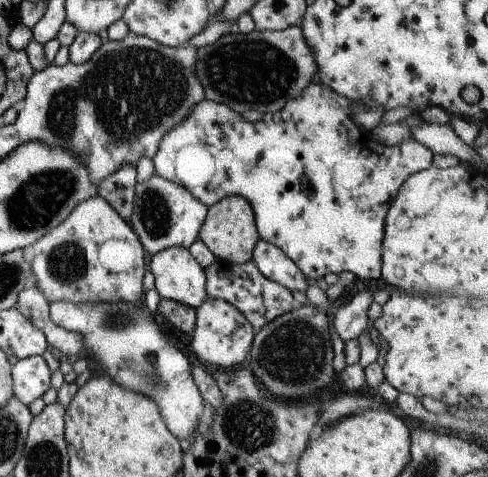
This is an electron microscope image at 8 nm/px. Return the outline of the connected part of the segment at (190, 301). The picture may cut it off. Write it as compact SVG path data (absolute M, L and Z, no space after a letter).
M171 246L151 255L149 268L159 299L173 300L193 310L207 298L204 270L185 248Z

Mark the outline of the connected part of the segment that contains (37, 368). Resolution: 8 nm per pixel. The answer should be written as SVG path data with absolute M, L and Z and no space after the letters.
M42 356L18 359L10 366L13 395L21 404L29 405L50 388L50 372Z

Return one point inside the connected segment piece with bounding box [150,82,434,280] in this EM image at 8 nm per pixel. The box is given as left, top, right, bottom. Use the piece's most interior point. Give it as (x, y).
(319, 187)

